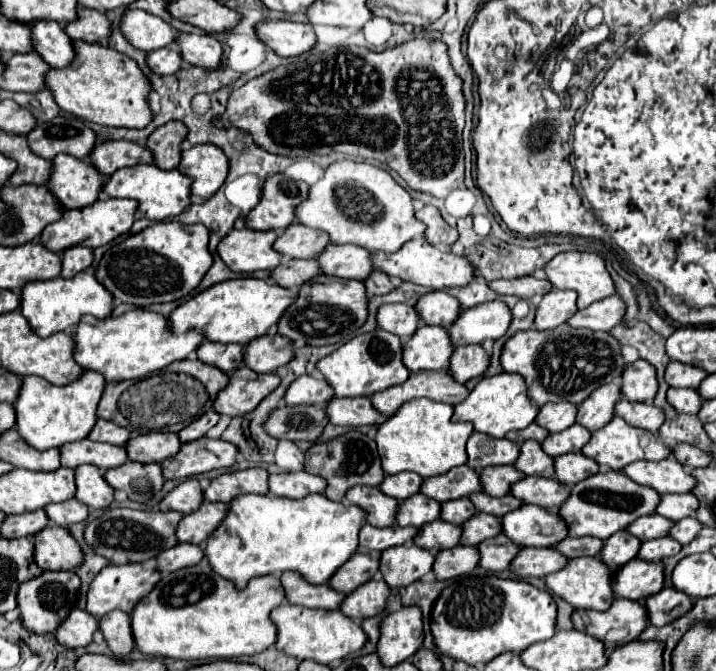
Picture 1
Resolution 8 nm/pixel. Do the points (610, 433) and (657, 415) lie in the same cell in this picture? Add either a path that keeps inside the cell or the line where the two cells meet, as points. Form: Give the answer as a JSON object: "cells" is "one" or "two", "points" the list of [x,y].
{"cells":"two","points":[[614,415],[620,416],[625,422],[628,422],[635,428],[642,428],[653,433]]}

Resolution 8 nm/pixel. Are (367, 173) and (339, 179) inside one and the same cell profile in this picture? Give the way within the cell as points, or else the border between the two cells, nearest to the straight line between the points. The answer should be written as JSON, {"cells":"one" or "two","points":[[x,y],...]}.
{"cells":"one","points":[[353,176]]}

